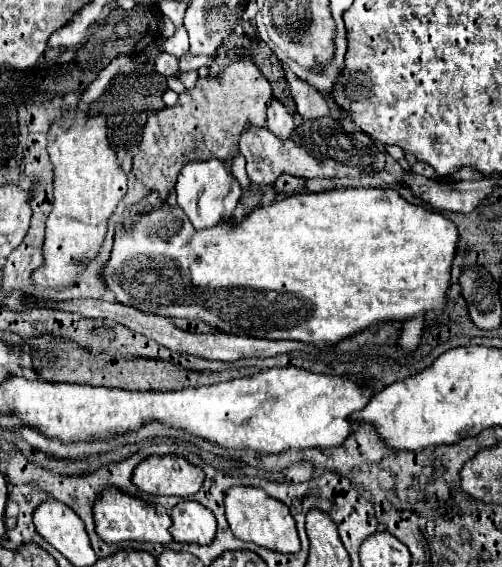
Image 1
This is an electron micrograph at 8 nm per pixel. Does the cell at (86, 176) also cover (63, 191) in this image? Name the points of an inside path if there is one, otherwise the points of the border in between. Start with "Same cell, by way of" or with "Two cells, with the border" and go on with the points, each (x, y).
Same cell, by way of (92, 181)

